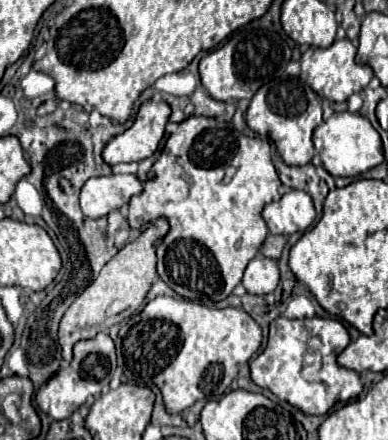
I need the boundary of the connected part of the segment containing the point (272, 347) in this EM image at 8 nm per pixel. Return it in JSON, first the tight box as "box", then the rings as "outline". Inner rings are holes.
{"box":[251,315,363,415],"outline":[[[281,315],[269,325],[267,347],[251,361],[251,379],[309,415],[325,415],[335,403],[355,399],[363,391],[359,373],[337,365],[337,355],[347,345],[349,333],[337,319],[287,319]]]}

